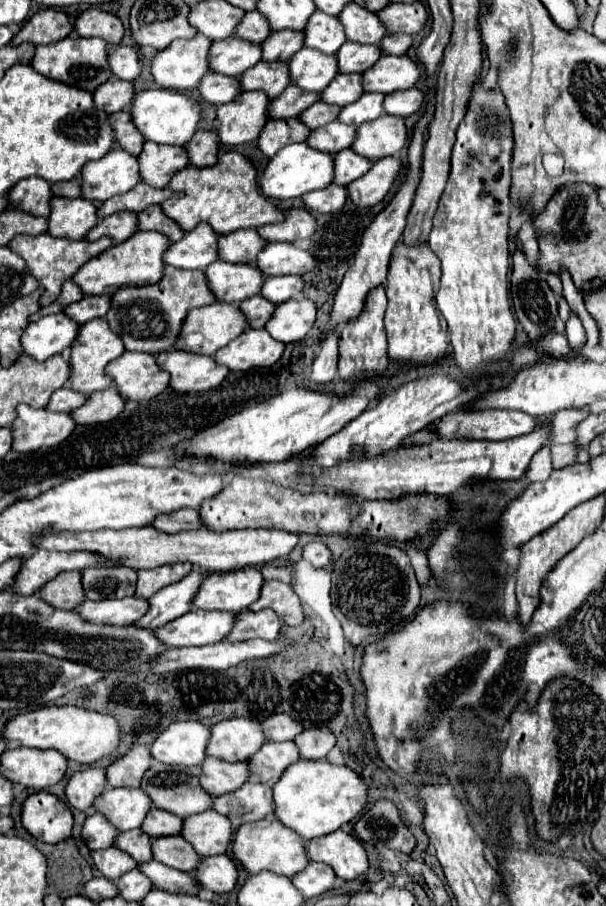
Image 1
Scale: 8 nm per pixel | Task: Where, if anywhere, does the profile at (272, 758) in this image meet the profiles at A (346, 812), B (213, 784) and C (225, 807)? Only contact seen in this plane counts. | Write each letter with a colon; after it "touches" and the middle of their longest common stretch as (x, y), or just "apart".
A: touches (285, 770)
B: touches (249, 769)
C: touches (260, 782)

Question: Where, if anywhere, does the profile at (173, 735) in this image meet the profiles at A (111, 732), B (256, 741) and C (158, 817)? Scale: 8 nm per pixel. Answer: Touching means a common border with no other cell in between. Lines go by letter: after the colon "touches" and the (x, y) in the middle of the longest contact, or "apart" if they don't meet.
A: apart
B: touches (209, 739)
C: apart

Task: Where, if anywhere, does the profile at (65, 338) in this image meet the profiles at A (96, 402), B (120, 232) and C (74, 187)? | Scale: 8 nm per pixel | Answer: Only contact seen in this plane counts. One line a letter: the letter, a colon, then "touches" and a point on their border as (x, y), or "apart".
A: apart
B: apart
C: apart

